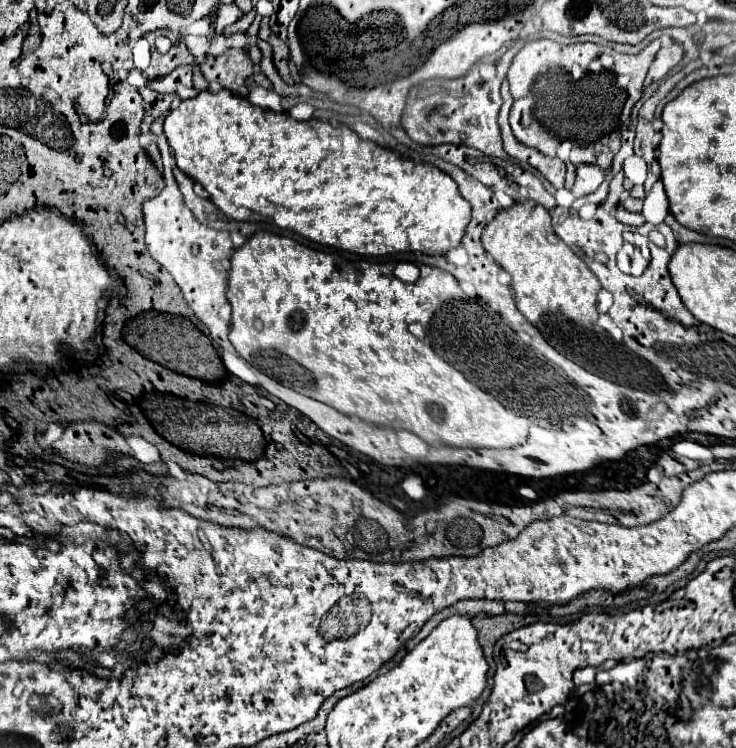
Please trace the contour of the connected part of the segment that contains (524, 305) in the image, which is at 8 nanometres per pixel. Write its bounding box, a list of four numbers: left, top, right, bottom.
[482,200,666,390]

